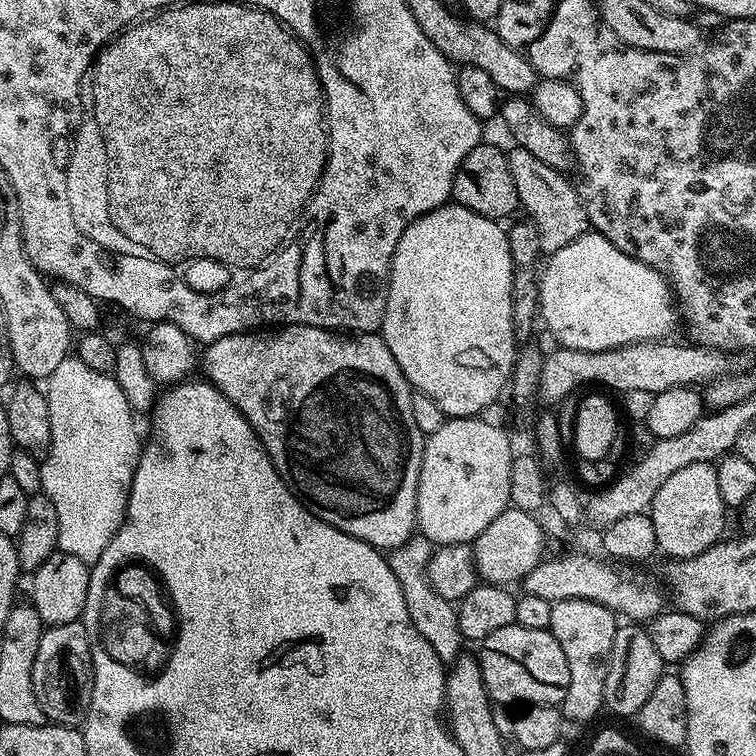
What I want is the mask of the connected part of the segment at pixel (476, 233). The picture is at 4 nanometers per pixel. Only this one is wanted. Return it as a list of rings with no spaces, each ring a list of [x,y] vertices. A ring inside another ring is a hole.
[[[455,202],[443,204],[442,207],[430,210],[414,222],[410,222],[410,226],[402,230],[402,238],[398,238],[398,246],[394,250],[392,269],[388,275],[388,301],[384,311],[382,335],[386,346],[390,346],[390,354],[394,354],[394,362],[398,362],[409,384],[415,391],[434,398],[434,402],[442,406],[445,417],[479,417],[483,413],[480,412],[483,408],[490,407],[503,392],[505,395],[512,379],[512,368],[516,365],[518,345],[512,321],[512,263],[507,231],[497,221],[486,218],[482,214],[474,214],[474,210],[464,208]]]

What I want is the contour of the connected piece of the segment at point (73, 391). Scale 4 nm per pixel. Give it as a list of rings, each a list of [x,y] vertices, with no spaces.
[[[70,354],[55,368],[54,374],[48,376],[46,395],[50,410],[50,446],[48,455],[40,460],[40,492],[54,502],[54,511],[58,514],[57,549],[91,566],[102,558],[102,550],[110,546],[110,538],[124,525],[128,491],[140,461],[142,432],[140,436],[136,429],[137,417],[116,377],[90,370],[75,354]]]

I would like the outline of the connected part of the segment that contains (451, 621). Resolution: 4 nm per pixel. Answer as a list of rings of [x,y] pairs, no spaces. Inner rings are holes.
[[[416,534],[404,547],[391,549],[388,565],[390,570],[394,570],[394,578],[398,578],[398,586],[402,586],[402,598],[406,598],[410,622],[414,622],[418,634],[422,634],[422,638],[430,642],[434,654],[438,654],[440,661],[448,666],[462,655],[463,648],[460,647],[465,647],[466,641],[458,630],[458,618],[453,601],[442,598],[442,594],[438,594],[428,581],[428,563],[433,551],[433,544],[425,536]]]

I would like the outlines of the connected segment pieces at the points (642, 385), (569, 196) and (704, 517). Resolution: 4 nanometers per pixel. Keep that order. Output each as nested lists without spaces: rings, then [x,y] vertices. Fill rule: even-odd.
[[[672,342],[628,344],[624,348],[597,352],[558,347],[552,354],[544,357],[538,391],[539,399],[541,401],[544,399],[548,403],[545,405],[548,406],[559,405],[583,384],[592,384],[595,380],[604,388],[613,388],[617,394],[630,390],[646,390],[655,394],[671,388],[707,386],[733,371],[733,357],[720,348],[701,348],[691,342],[668,343]]]
[[[513,147],[508,152],[510,175],[514,177],[514,186],[518,186],[520,208],[528,211],[527,219],[538,230],[540,251],[551,254],[562,250],[562,246],[570,246],[574,238],[589,231],[590,225],[586,218],[584,204],[580,201],[580,194],[575,183],[567,179],[565,173],[552,168],[539,158],[534,158],[530,150]]]
[[[690,462],[690,466],[670,474],[670,478],[658,486],[658,494],[654,494],[650,515],[654,534],[658,534],[658,549],[672,560],[689,560],[717,543],[725,535],[726,509],[718,490],[715,463]]]

